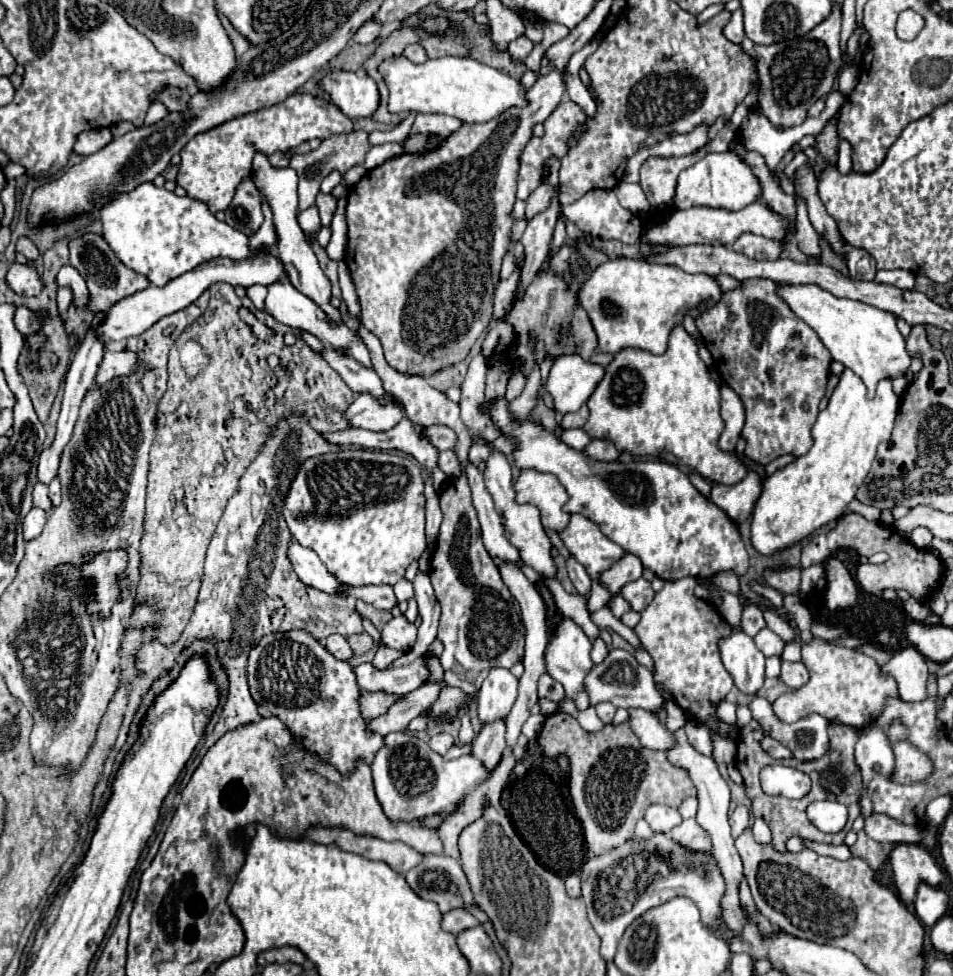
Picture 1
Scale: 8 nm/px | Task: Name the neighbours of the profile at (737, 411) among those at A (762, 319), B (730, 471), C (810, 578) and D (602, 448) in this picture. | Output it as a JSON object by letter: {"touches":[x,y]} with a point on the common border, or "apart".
{"A":{"touches":[742,403]},"B":{"touches":[723,422]},"C":"apart","D":"apart"}

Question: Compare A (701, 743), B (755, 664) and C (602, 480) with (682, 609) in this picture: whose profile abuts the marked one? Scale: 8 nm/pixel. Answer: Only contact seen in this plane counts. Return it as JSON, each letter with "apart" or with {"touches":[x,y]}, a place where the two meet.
{"A":{"touches":[697,723]},"B":{"touches":[722,660]},"C":{"touches":[682,577]}}

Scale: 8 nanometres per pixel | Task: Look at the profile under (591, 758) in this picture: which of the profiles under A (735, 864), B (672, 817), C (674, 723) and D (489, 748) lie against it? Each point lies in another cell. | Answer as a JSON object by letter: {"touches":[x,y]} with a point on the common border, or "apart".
{"A":{"touches":[683,770]},"B":{"touches":[658,803]},"C":"apart","D":"apart"}

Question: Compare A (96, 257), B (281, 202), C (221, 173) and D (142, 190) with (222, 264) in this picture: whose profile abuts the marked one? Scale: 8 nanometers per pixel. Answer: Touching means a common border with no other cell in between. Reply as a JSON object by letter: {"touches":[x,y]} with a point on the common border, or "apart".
{"A":{"touches":[126,296]},"B":{"touches":[282,261]},"C":"apart","D":{"touches":[202,264]}}

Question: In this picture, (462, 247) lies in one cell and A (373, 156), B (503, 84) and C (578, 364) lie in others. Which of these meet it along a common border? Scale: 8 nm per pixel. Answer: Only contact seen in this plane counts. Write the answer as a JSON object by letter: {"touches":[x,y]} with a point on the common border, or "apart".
{"A":{"touches":[385,161]},"B":{"touches":[502,112]},"C":"apart"}

